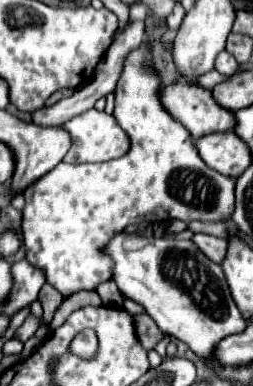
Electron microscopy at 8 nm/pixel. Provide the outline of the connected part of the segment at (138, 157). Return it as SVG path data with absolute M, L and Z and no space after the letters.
M141 43L141 47L127 55L115 87L113 117L131 139L129 153L105 163L59 163L25 189L27 203L21 223L25 257L31 265L45 269L47 283L57 287L63 297L95 289L111 277L113 263L109 257L101 255L101 249L115 231L127 225L171 219L231 219L235 179L203 163L197 155L195 139L181 123L171 119L169 111L165 111L159 101L161 85L153 63L153 49L149 43Z

